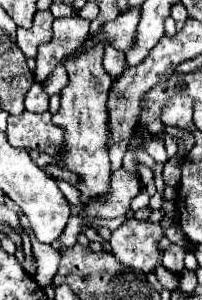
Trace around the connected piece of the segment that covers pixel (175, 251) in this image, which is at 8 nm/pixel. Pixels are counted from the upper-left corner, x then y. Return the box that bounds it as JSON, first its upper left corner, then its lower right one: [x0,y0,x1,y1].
[161,244,185,274]

